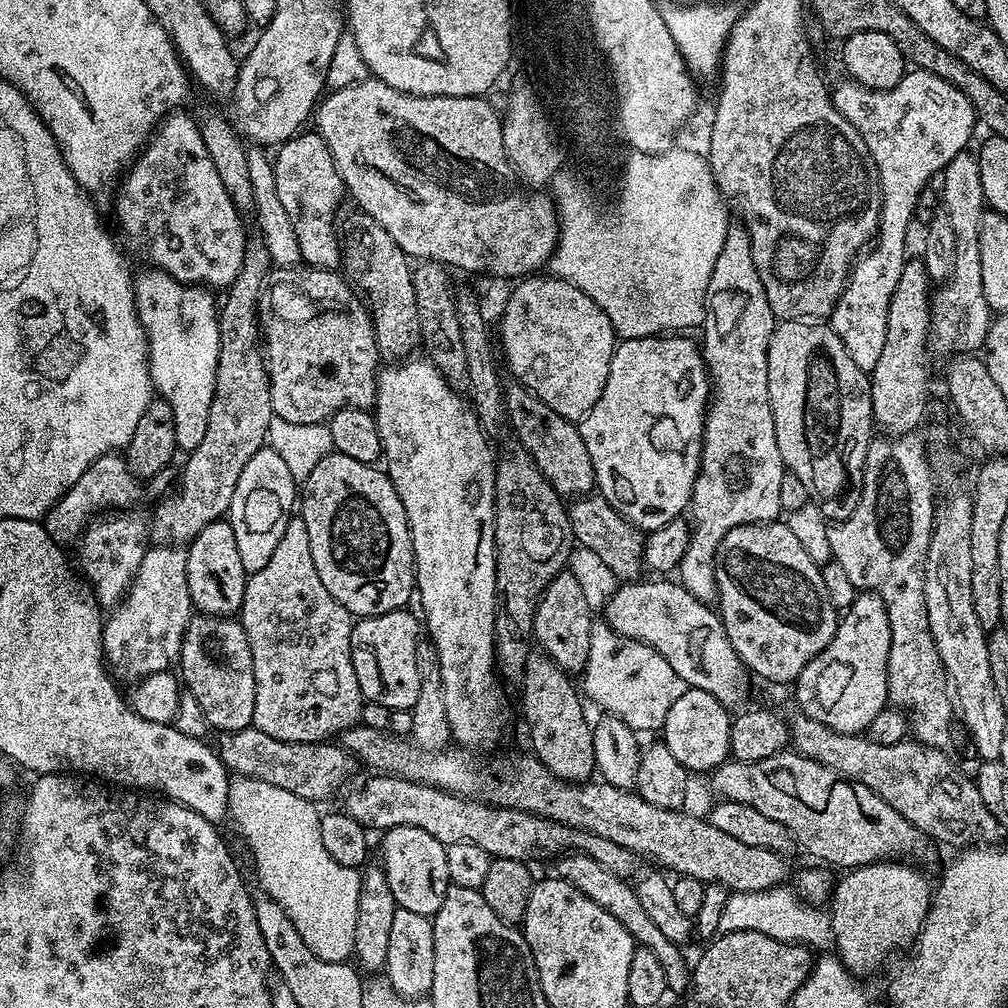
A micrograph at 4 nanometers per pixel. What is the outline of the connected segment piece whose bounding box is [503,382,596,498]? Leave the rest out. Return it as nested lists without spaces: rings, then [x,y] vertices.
[[[512,382],[503,389],[504,411],[507,423],[516,431],[519,447],[525,448],[542,470],[550,486],[561,498],[579,498],[587,496],[596,488],[594,466],[590,462],[590,450],[582,442],[579,427],[567,420],[562,414],[550,410],[546,402],[538,399],[523,384]]]

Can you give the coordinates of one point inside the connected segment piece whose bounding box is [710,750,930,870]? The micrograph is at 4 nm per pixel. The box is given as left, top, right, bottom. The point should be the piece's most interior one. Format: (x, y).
(838, 821)

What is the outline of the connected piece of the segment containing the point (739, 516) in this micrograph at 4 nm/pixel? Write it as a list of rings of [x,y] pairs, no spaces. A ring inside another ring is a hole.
[[[740,222],[729,223],[726,242],[722,244],[722,254],[718,256],[718,262],[714,264],[714,274],[710,276],[708,314],[702,325],[703,332],[705,331],[704,340],[702,339],[702,351],[704,353],[704,362],[708,366],[712,394],[708,405],[708,414],[704,417],[704,445],[700,451],[700,469],[692,487],[692,498],[690,501],[690,513],[692,512],[692,516],[690,515],[690,527],[692,533],[690,534],[690,542],[686,546],[686,554],[682,554],[682,562],[678,569],[678,583],[686,590],[690,590],[690,594],[694,594],[694,598],[698,598],[703,604],[711,605],[717,599],[716,551],[722,542],[722,538],[726,538],[726,534],[730,534],[730,530],[734,530],[743,524],[767,524],[775,521],[779,517],[776,515],[781,515],[782,512],[778,497],[780,496],[782,474],[786,469],[782,462],[782,454],[778,450],[778,434],[774,430],[774,414],[772,413],[770,394],[768,393],[768,347],[777,323],[775,314],[770,310],[770,298],[766,298],[766,286],[762,286],[762,278],[758,274],[758,266],[754,266],[754,250],[752,249],[748,229]]]

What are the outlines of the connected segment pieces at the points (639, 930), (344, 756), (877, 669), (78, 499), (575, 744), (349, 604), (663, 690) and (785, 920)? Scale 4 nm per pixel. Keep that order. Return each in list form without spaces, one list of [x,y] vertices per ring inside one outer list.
[[[581,852],[561,855],[556,861],[558,862],[555,875],[559,879],[570,882],[575,888],[582,890],[582,894],[586,894],[586,898],[590,898],[590,902],[598,902],[598,906],[602,906],[602,910],[606,910],[606,914],[614,914],[614,918],[618,918],[618,922],[627,924],[628,933],[632,935],[633,941],[639,947],[654,950],[654,958],[658,958],[658,962],[662,962],[662,970],[666,970],[669,993],[687,993],[690,983],[689,961],[684,961],[684,956],[680,953],[683,952],[681,945],[670,942],[670,938],[666,938],[666,934],[662,934],[662,930],[658,930],[658,926],[654,926],[654,921],[638,902],[635,887],[625,877],[610,874],[610,870],[606,870],[606,866],[594,862],[594,858]]]
[[[251,726],[234,733],[223,732],[217,739],[217,755],[231,773],[258,778],[313,802],[321,802],[336,791],[337,795],[358,772],[356,757],[336,742],[282,742]]]
[[[864,590],[855,598],[849,608],[843,609],[836,625],[834,638],[813,660],[806,662],[802,674],[794,682],[796,700],[800,703],[799,711],[803,715],[814,718],[814,722],[822,722],[835,732],[842,734],[867,733],[870,722],[888,702],[888,659],[890,658],[890,618],[886,618],[886,606],[878,594]]]
[[[109,454],[100,456],[93,464],[82,473],[82,478],[54,502],[54,506],[45,516],[42,517],[42,523],[46,534],[55,544],[68,546],[68,543],[75,541],[80,533],[84,531],[86,525],[97,514],[105,510],[128,510],[144,496],[144,488],[141,477],[134,475],[128,469],[128,461],[123,455]]]
[[[533,650],[526,658],[524,678],[519,685],[520,704],[524,707],[524,720],[528,723],[534,755],[558,778],[584,782],[591,777],[588,775],[596,772],[592,724],[584,717],[585,701],[572,680],[573,677],[562,671],[549,656]]]
[[[333,450],[314,466],[310,478],[302,482],[302,499],[298,504],[299,515],[303,516],[310,534],[314,570],[318,570],[322,586],[326,586],[332,597],[356,618],[401,611],[411,596],[413,599],[416,586],[416,559],[412,553],[406,510],[388,479],[387,471],[380,469],[379,472],[378,469]]]
[[[593,623],[590,634],[590,654],[582,673],[582,692],[593,700],[607,715],[622,718],[637,734],[663,729],[670,706],[682,698],[685,684],[674,674],[670,662],[650,646],[625,636],[619,636],[610,625]]]
[[[786,889],[731,893],[720,918],[719,933],[724,935],[742,930],[754,930],[755,933],[785,941],[787,944],[801,943],[822,954],[833,953],[836,949],[836,939],[831,915],[823,907],[812,905],[800,899],[795,891]]]

